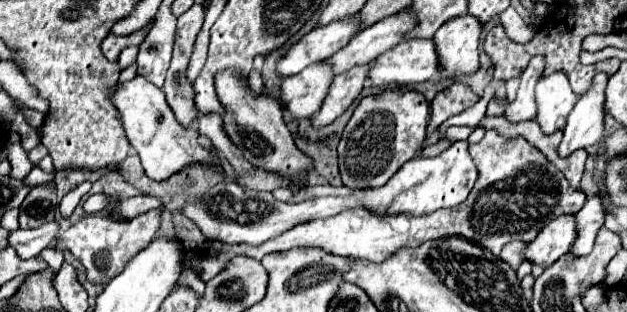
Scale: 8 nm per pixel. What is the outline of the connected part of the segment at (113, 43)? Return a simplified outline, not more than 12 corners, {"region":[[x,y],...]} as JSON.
{"region":[[153,26],[126,37],[110,35],[102,41],[104,57],[116,61],[124,47],[143,41]]}

